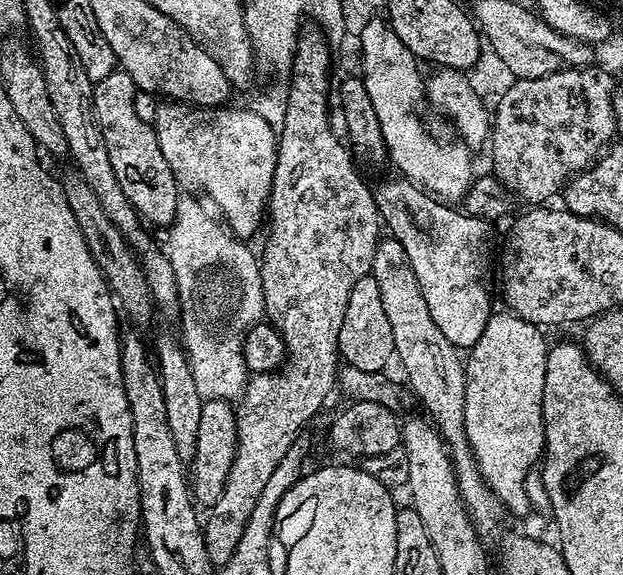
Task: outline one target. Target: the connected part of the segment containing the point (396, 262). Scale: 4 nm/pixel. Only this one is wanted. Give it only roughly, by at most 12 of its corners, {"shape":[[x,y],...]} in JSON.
{"shape":[[377,241],[396,359],[482,533],[503,505],[467,442],[465,366],[399,241]]}

